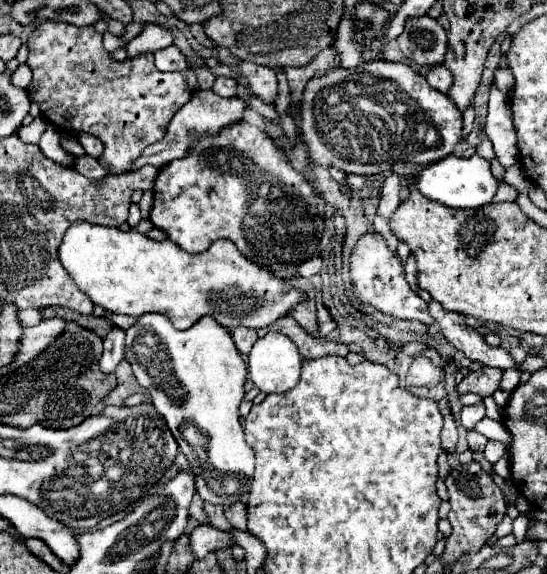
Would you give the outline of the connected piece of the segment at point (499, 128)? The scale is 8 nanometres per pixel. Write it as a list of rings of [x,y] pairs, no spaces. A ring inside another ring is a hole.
[[[494,84],[490,88],[488,116],[486,116],[484,130],[488,140],[492,140],[496,158],[500,160],[502,166],[510,168],[514,162],[518,162],[518,138],[512,122],[510,100]]]

